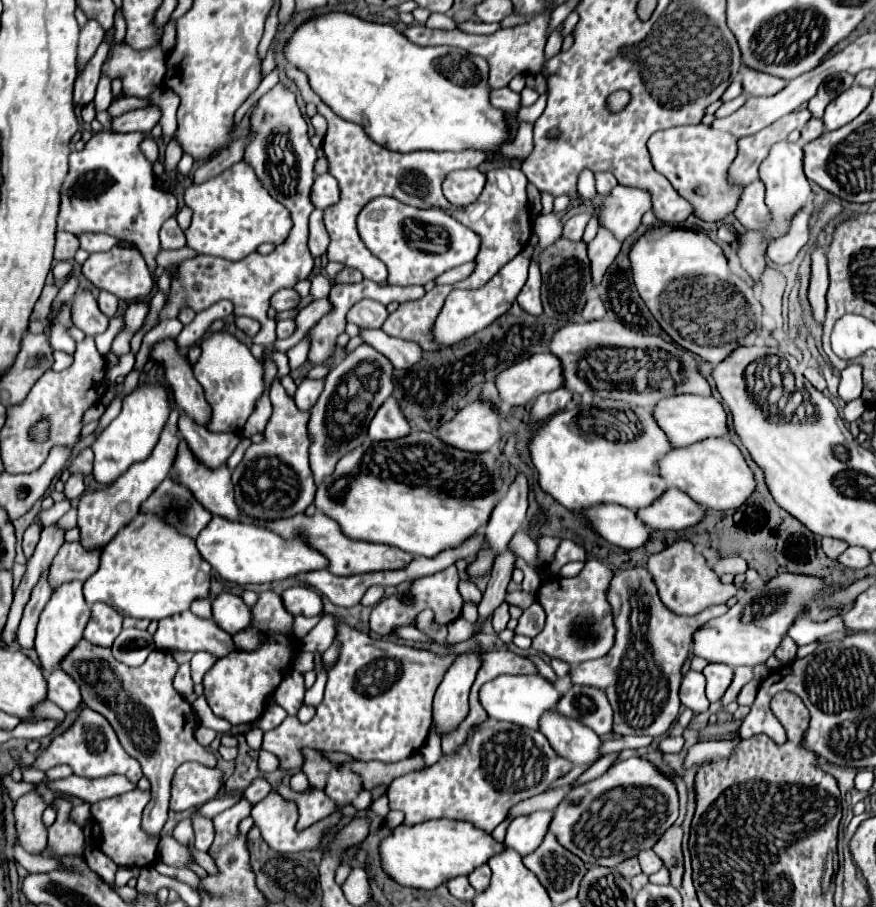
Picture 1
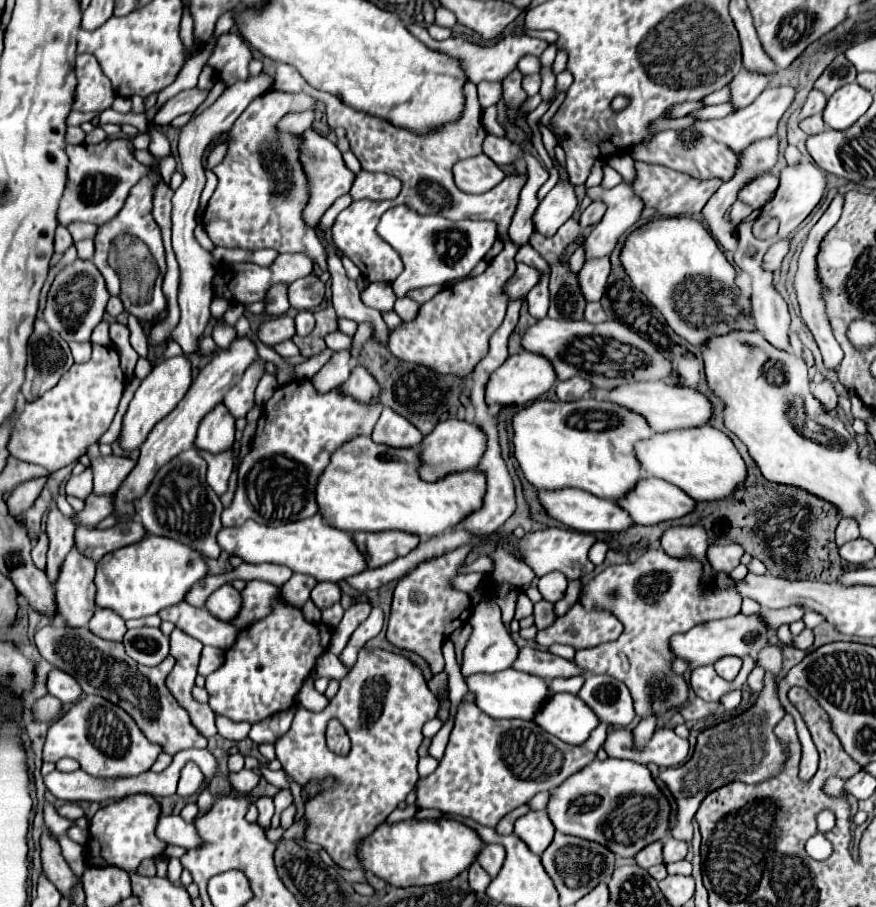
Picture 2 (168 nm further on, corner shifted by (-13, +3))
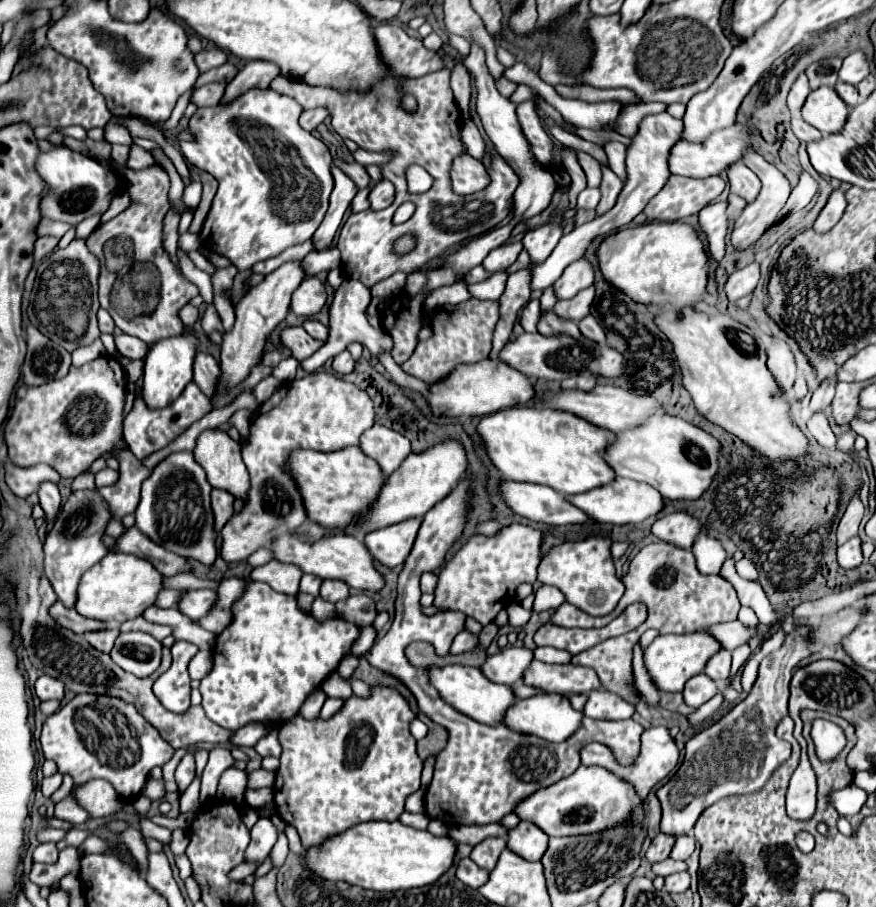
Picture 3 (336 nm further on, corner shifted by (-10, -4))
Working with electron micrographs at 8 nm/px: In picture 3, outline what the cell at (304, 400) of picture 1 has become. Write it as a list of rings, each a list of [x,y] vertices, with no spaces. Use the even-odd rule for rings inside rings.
[[[342,351],[342,353],[338,353],[338,357],[334,357],[332,367],[338,375],[348,375],[354,369],[354,359],[348,351]]]

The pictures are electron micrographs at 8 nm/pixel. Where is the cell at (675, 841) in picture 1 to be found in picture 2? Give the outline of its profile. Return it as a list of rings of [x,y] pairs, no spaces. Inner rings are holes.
[[[771,672],[765,674],[765,688],[757,696],[757,702],[747,712],[731,718],[729,722],[721,722],[719,726],[701,732],[693,756],[683,766],[675,766],[659,772],[659,778],[669,786],[679,806],[677,826],[671,830],[671,836],[675,840],[683,840],[687,844],[691,842],[693,838],[691,818],[695,816],[701,800],[715,788],[735,780],[757,784],[763,782],[765,778],[775,776],[781,770],[785,762],[785,752],[781,742],[775,738],[773,728],[785,716],[785,710],[777,700],[777,684],[773,682],[773,678],[775,676]]]

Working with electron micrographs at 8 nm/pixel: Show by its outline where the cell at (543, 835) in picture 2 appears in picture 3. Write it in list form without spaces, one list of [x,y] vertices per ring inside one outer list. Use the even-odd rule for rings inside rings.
[[[520,821],[508,831],[508,849],[526,861],[540,861],[548,847],[548,837],[530,821]]]

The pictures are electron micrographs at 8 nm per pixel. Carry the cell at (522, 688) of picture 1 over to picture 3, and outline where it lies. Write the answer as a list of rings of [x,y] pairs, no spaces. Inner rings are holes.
[[[428,665],[428,679],[430,685],[438,691],[442,701],[454,707],[458,713],[484,723],[484,725],[500,725],[506,709],[516,701],[514,693],[508,685],[492,683],[478,667],[464,667],[464,665]]]

